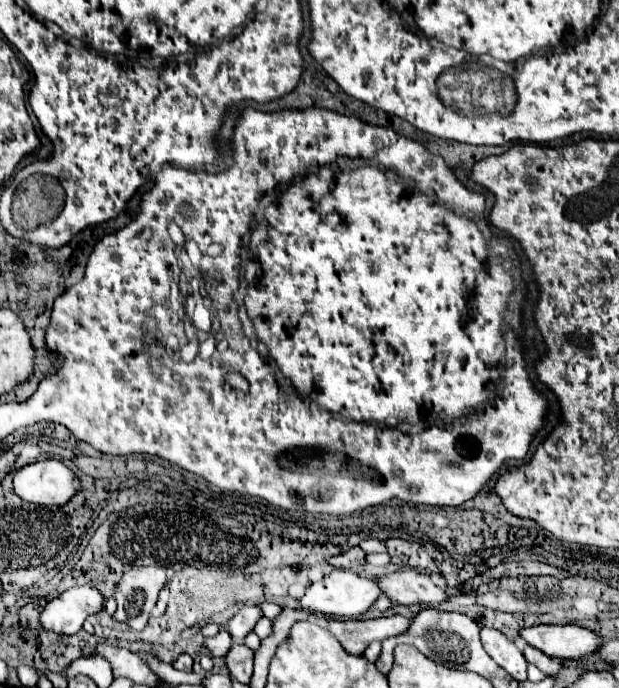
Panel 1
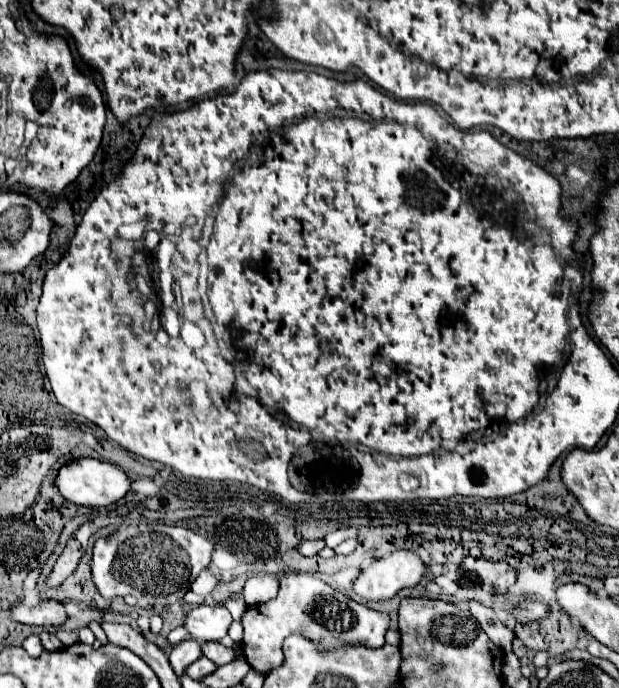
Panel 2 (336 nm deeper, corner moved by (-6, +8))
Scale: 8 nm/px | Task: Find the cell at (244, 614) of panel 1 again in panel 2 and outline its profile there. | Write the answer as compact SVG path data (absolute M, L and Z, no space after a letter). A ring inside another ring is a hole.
M224 605L194 607L182 627L196 641L220 641L230 627L230 611Z

